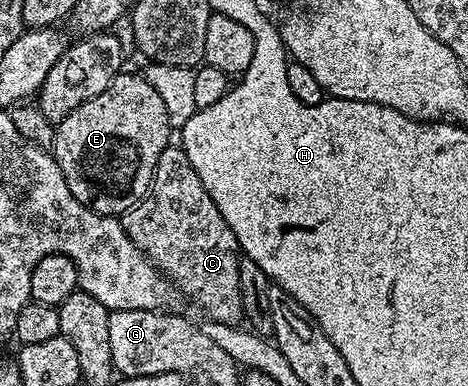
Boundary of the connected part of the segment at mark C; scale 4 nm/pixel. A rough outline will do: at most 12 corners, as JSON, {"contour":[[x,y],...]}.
{"contour":[[184,149],[124,214],[135,247],[206,313],[245,312],[237,240]]}

